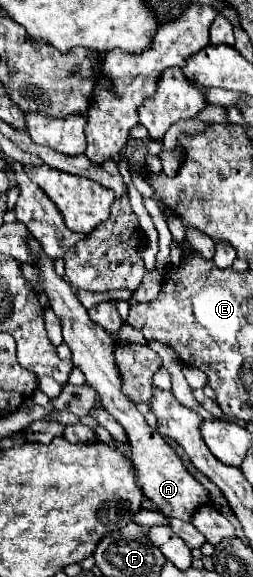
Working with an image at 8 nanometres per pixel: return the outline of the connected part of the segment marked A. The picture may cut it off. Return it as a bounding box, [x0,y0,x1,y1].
[29,238,211,522]

